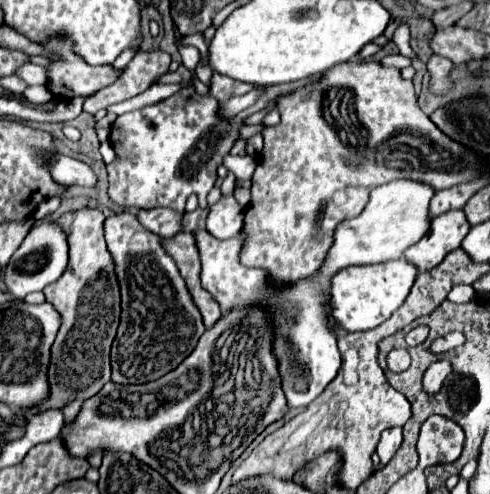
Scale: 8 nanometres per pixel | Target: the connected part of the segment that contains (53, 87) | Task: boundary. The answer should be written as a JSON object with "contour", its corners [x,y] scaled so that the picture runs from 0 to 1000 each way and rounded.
{"contour":[[[135,73],[94,81],[94,85],[86,85],[86,93],[110,113],[110,117],[98,117],[102,130],[94,134],[94,158],[98,158],[94,178],[106,186],[106,194],[114,202],[147,202],[155,194],[184,194],[188,186],[200,186],[200,182],[233,170],[233,162],[241,162],[241,154],[249,154],[249,146],[253,146],[253,142],[237,142],[233,130],[212,130],[212,134],[176,130],[151,105],[151,89],[143,89],[143,81],[135,81]]]}

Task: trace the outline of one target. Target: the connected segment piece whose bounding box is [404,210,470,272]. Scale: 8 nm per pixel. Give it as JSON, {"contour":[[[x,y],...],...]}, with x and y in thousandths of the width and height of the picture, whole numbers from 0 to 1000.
{"contour":[[[918,425],[878,449],[873,474],[841,494],[824,518],[837,534],[845,534],[857,551],[890,543],[906,518],[931,502],[939,502],[951,482],[959,453],[943,425]]]}

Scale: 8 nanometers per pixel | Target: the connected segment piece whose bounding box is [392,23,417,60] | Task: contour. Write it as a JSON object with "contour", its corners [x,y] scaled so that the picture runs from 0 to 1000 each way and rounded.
{"contour":[[[820,47],[802,73],[800,83],[808,89],[814,105],[824,113],[833,115],[837,121],[851,117],[849,107],[837,95],[837,61],[835,51]]]}

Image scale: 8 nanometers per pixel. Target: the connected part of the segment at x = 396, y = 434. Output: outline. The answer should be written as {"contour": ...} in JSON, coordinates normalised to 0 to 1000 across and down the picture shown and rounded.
{"contour":[[[792,866],[788,874],[780,874],[776,895],[767,903],[767,919],[776,923],[776,943],[763,943],[763,951],[780,947],[804,923],[816,899],[820,899],[820,866]]]}

